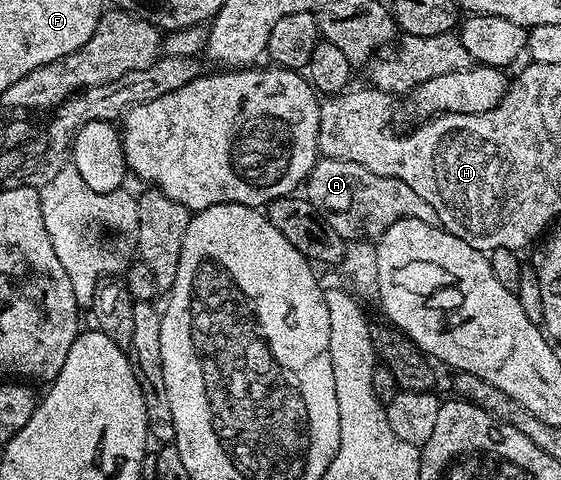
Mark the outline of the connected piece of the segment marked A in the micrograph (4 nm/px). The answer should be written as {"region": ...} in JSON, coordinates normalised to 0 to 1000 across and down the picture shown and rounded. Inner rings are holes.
{"region":[[[586,325],[565,331],[563,342],[553,354],[549,373],[538,385],[538,400],[556,425],[561,448],[579,463],[608,450],[711,450],[715,458],[722,452],[766,450],[777,458],[774,429],[766,429],[759,413],[745,413],[745,404],[738,404],[738,396],[731,396],[724,379],[709,379],[709,371],[688,371],[667,363],[652,354],[652,346],[638,346],[638,338],[610,338],[602,329]]]}

